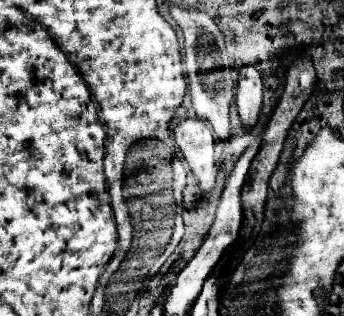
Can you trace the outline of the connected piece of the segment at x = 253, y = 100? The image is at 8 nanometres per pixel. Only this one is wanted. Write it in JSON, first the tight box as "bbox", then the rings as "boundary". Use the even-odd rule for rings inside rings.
{"bbox":[236,66,264,130],"boundary":[[[254,66],[240,68],[236,106],[244,130],[252,130],[258,124],[262,112],[262,94],[264,94],[264,86],[260,72]]]}

